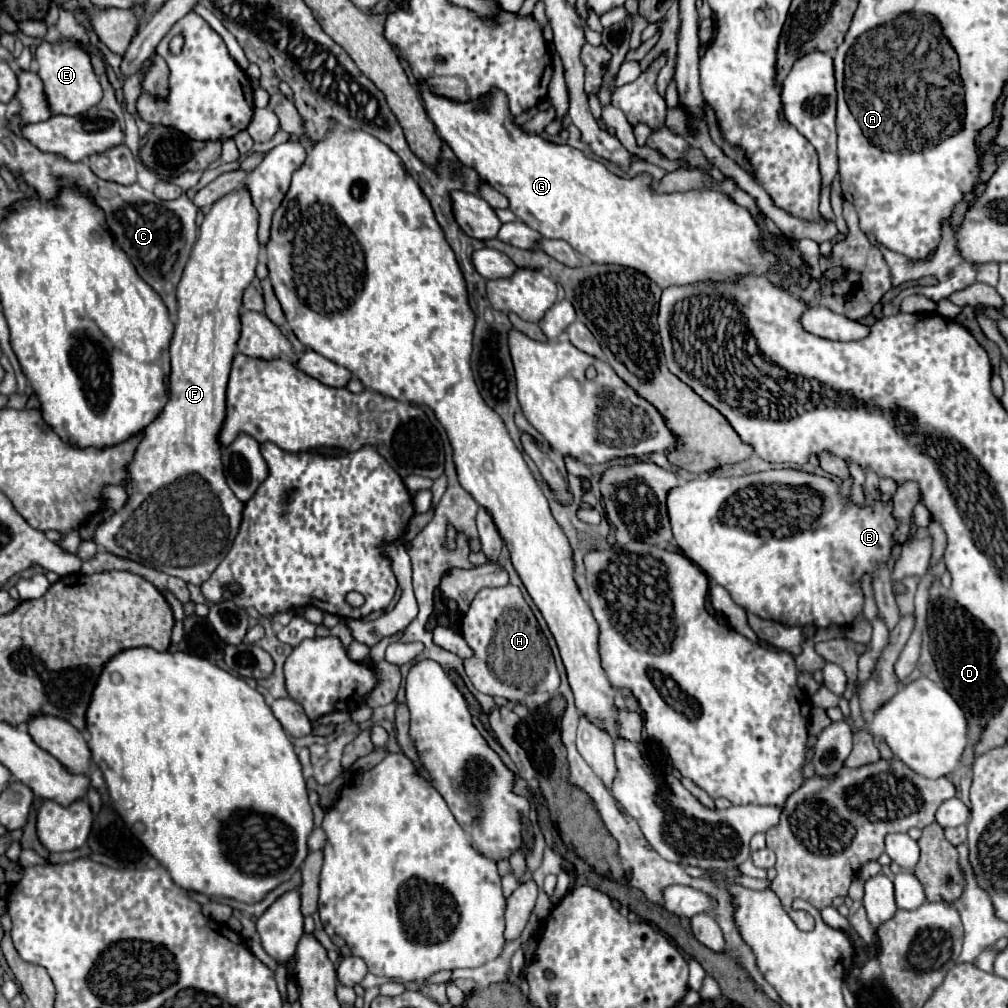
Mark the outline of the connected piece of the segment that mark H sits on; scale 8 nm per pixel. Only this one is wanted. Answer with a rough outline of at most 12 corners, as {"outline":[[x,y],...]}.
{"outline":[[518,587],[482,589],[460,633],[480,693],[542,705],[560,675]]}

